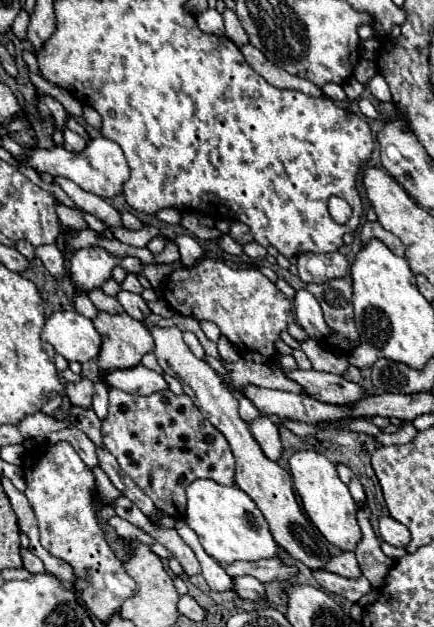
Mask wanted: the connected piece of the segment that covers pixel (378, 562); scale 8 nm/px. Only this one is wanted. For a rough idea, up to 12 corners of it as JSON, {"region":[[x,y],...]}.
{"region":[[368,502],[358,506],[360,570],[382,588],[394,560],[384,556],[370,524]]}

